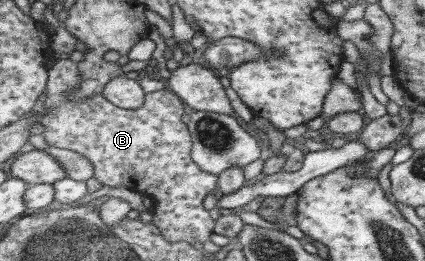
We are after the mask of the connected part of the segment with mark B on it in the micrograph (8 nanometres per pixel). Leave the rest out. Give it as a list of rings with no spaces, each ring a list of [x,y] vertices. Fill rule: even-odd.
[[[66,58],[50,64],[50,81],[46,87],[44,104],[47,115],[41,124],[45,127],[42,136],[49,146],[71,150],[84,156],[94,168],[94,178],[110,188],[124,187],[131,192],[146,194],[154,201],[151,223],[161,231],[163,240],[167,242],[186,242],[203,244],[209,240],[213,231],[215,216],[202,206],[203,197],[208,193],[216,193],[217,176],[205,174],[190,157],[190,131],[181,123],[183,103],[167,89],[145,94],[143,107],[131,111],[117,107],[107,100],[103,93],[85,99],[85,101],[69,101],[70,91],[82,83],[80,62]]]

